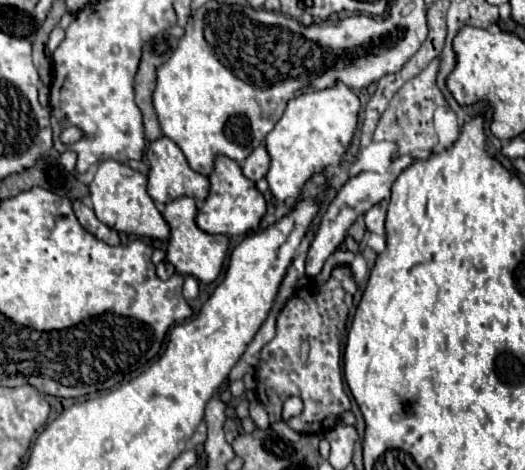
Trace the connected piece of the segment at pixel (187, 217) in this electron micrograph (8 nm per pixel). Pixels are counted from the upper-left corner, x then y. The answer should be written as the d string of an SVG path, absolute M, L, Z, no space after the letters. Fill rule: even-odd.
M178 198L164 208L164 218L170 226L170 238L168 238L168 250L166 250L166 260L176 266L180 274L188 274L198 278L204 284L212 284L224 266L224 258L228 254L230 240L228 236L216 236L200 230L196 226L196 214L198 214L198 204L194 198Z

